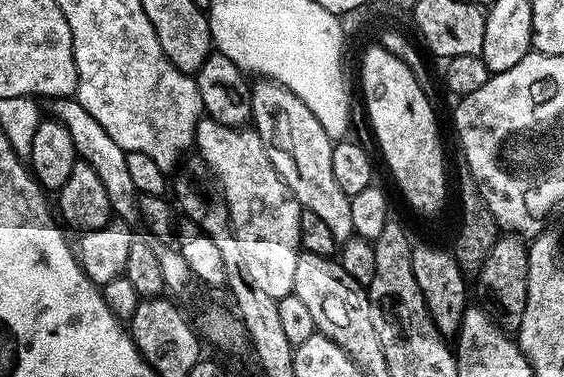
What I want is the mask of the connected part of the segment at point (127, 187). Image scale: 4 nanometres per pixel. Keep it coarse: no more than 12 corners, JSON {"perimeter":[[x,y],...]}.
{"perimeter":[[76,97],[56,99],[52,117],[71,132],[78,159],[107,188],[114,215],[136,223],[137,189],[127,151]]}

